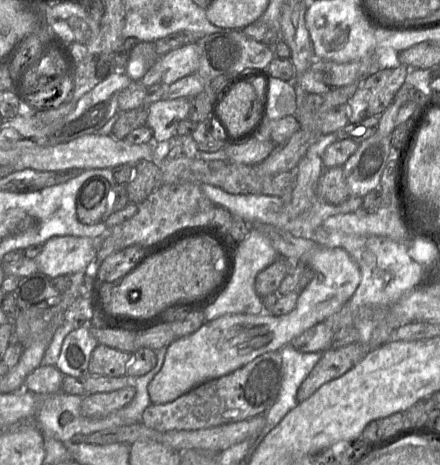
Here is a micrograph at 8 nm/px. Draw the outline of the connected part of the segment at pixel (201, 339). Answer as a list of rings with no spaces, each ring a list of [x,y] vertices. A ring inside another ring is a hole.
[[[272,224],[250,226],[257,227],[270,240],[279,256],[285,258],[290,265],[309,265],[313,270],[312,280],[298,295],[296,307],[286,315],[275,316],[266,312],[258,315],[226,314],[212,321],[205,321],[192,334],[170,343],[166,347],[166,355],[160,371],[148,385],[151,403],[170,403],[203,383],[234,372],[264,353],[280,351],[285,345],[290,344],[295,337],[338,312],[355,293],[361,280],[361,272],[356,261],[345,249],[341,247],[330,248],[319,245],[311,239],[295,237],[289,231]]]

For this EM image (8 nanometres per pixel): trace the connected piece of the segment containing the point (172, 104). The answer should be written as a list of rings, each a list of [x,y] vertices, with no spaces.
[[[189,98],[159,100],[148,107],[146,125],[153,132],[153,142],[157,145],[167,145],[177,135],[177,124],[187,119],[190,110]]]

